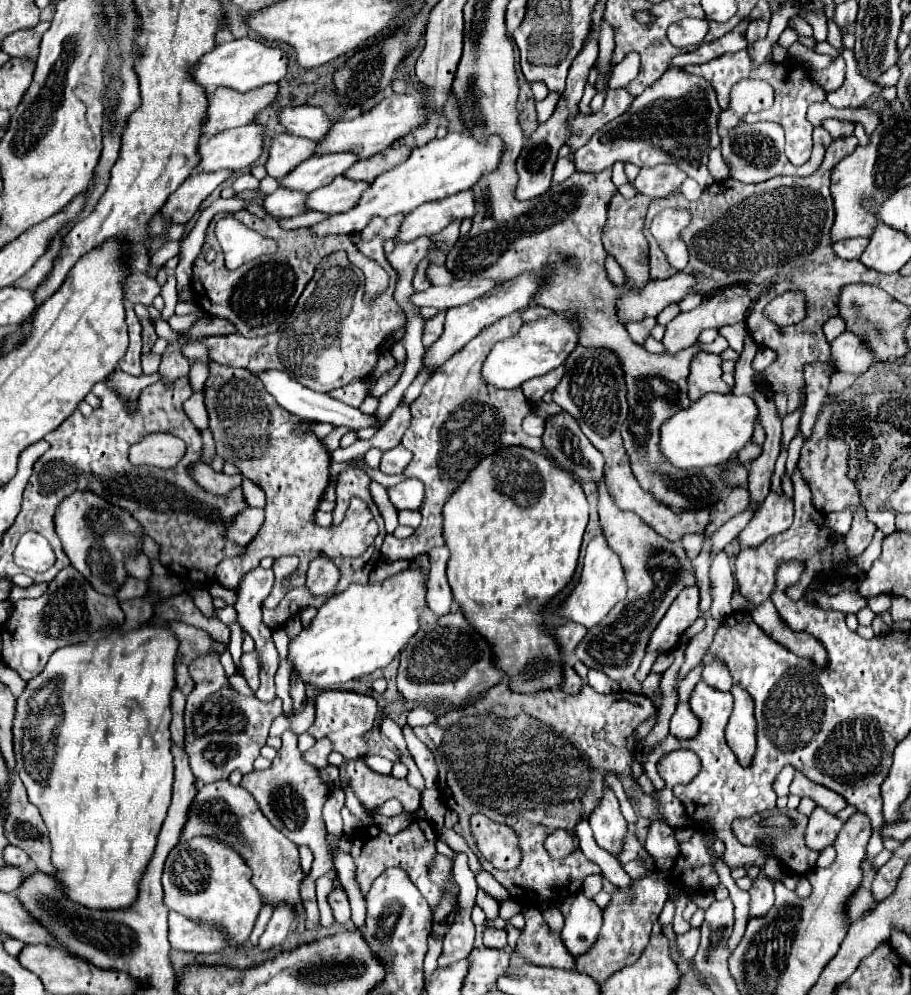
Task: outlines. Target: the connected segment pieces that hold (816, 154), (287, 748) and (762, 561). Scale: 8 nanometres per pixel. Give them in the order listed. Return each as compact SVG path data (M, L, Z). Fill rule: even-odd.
M756 122L756 124L738 124L736 128L732 128L724 138L722 138L722 156L726 160L726 164L730 166L730 176L740 180L740 182L764 182L770 180L774 176L810 176L814 174L814 170L818 170L818 166L822 164L822 158L826 154L826 146L830 146L832 136L822 128L814 128L814 150L812 150L812 158L802 164L802 166L794 166L788 162L786 154L784 154L784 132L782 126L774 124L774 122Z
M284 732L282 734L282 748L278 750L276 758L276 768L268 768L268 770L254 770L250 774L242 777L242 787L248 790L254 797L264 816L272 822L272 826L276 830L280 830L286 838L290 838L294 844L306 844L312 854L314 854L314 862L312 868L308 872L308 876L302 880L302 908L306 914L306 920L320 926L320 914L318 914L318 904L316 904L316 878L322 876L328 868L330 868L330 856L326 850L326 842L324 842L324 818L322 818L322 806L324 802L330 798L330 788L328 784L320 778L318 768L310 766L302 754L296 748L296 734L292 732ZM278 798L278 808L273 808L272 799Z
M796 467L796 472L794 472L794 476L791 477L792 482L794 482L794 504L796 504L794 510L796 510L796 514L794 514L794 524L790 526L790 530L786 530L786 532L782 532L782 534L778 534L778 536L774 536L774 538L768 538L768 540L766 540L764 544L760 544L758 548L740 552L738 558L736 558L736 582L738 582L738 592L740 592L746 600L750 600L752 604L762 604L766 598L770 598L772 588L776 586L776 570L778 570L778 566L780 566L782 562L786 562L786 560L790 560L790 558L802 558L802 562L806 562L806 570L802 572L800 582L794 584L794 586L790 586L790 598L798 600L798 598L804 596L808 584L810 584L818 574L824 574L824 576L826 576L826 574L832 574L834 564L840 564L840 560L846 556L842 538L840 538L840 536L834 536L834 534L824 526L824 516L812 506L810 488L808 488L808 484L802 480L802 476L800 476L798 470L798 467Z

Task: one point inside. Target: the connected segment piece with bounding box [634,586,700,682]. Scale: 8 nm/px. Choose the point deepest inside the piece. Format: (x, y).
(684, 610)

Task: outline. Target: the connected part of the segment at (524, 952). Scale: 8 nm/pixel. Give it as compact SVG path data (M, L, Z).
M526 906L522 914L526 918L526 926L518 938L516 954L538 966L572 970L574 956L566 950L558 932L550 930L546 922L538 922L538 908Z

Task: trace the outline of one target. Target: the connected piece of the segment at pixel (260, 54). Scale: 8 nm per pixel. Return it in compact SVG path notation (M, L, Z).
M254 38L230 40L226 44L218 44L210 54L204 54L198 66L192 70L192 76L204 88L210 86L226 86L238 92L250 92L270 82L280 82L288 72L288 54L280 48L266 46Z

